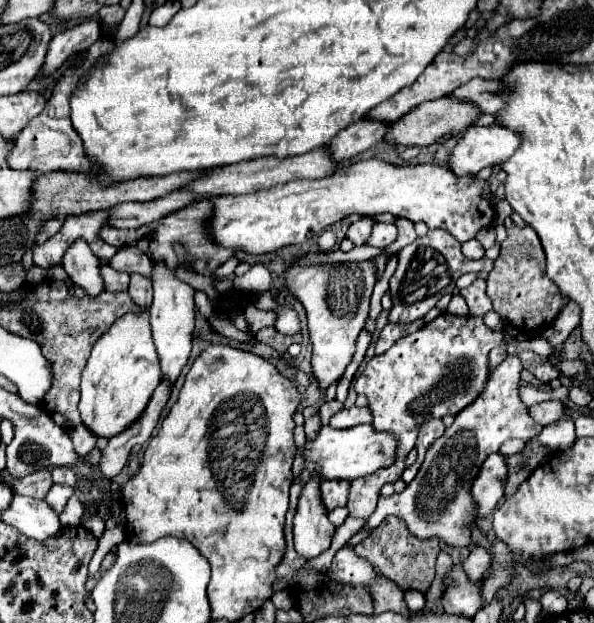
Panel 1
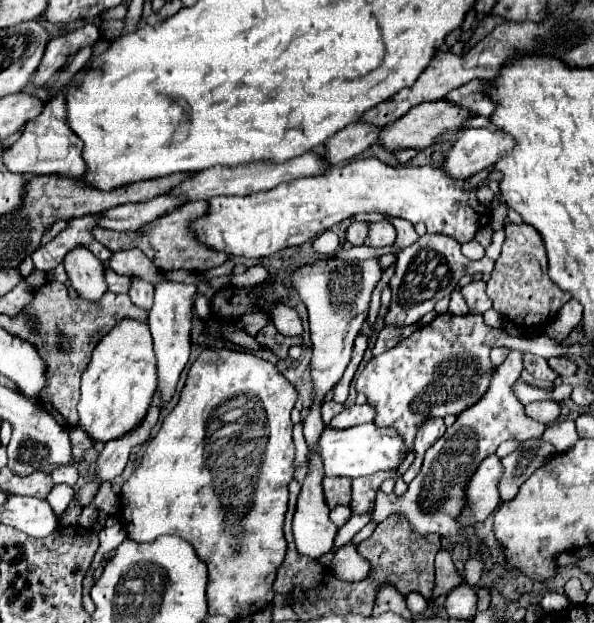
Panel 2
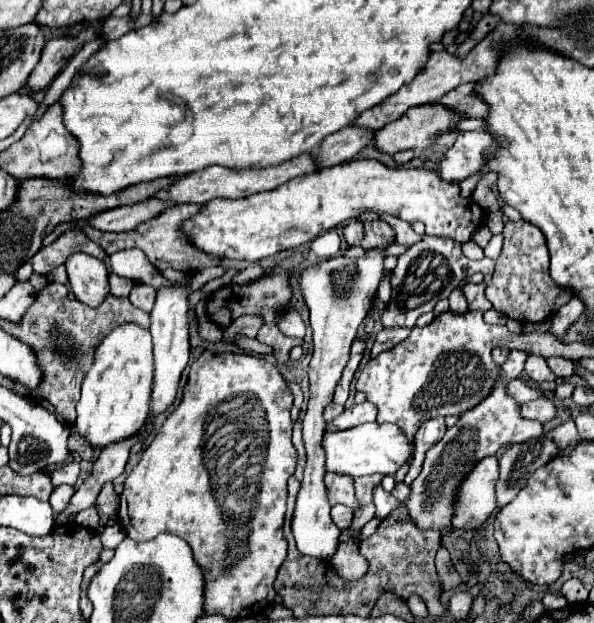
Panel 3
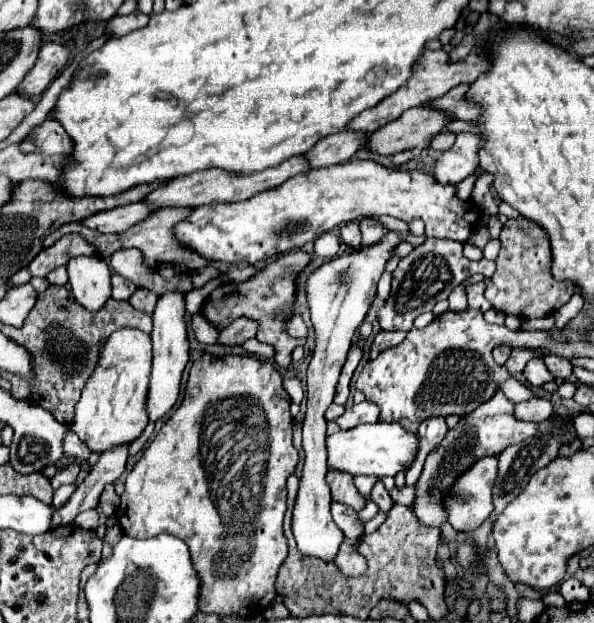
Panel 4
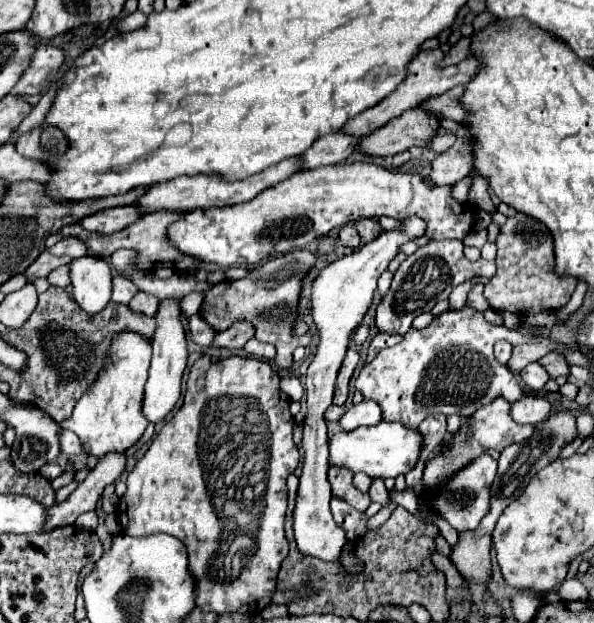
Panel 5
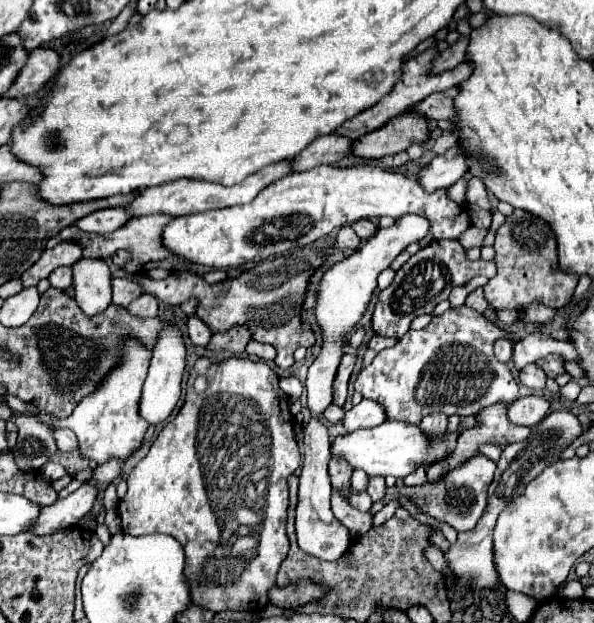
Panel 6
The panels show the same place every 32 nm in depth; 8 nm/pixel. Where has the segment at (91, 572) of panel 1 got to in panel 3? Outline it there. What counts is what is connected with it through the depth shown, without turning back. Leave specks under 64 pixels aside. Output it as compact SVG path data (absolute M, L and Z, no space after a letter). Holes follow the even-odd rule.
M116 523L112 526L106 526L100 535L104 548L115 549L116 546L126 537L126 532L121 524Z

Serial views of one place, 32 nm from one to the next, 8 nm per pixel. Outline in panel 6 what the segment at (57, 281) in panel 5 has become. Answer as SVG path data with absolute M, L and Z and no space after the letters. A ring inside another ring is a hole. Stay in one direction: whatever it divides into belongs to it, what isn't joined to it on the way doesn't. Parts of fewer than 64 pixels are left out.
M62 266L62 268L54 270L54 272L48 276L48 282L50 282L54 288L66 290L68 286L72 286L72 268L70 268L70 266Z

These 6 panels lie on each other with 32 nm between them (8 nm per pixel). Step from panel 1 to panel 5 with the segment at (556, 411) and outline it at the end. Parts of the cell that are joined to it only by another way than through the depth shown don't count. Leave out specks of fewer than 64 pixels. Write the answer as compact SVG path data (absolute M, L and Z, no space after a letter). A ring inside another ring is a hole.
M528 396L520 402L512 404L512 418L520 424L540 424L552 414L552 406L548 400L540 396Z

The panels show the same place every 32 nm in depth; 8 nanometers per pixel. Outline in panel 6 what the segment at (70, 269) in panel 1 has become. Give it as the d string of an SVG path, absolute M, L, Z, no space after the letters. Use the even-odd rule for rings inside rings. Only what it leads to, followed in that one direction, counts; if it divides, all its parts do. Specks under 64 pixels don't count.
M80 258L74 266L74 300L86 316L96 316L106 310L112 300L112 274L106 262Z

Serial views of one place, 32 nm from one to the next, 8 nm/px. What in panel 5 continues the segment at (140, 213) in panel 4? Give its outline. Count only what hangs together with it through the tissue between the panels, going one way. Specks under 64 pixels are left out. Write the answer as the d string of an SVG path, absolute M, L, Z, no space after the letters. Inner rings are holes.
M130 204L130 206L110 208L110 210L102 210L98 214L86 216L80 224L86 230L100 232L100 234L110 234L110 232L124 230L124 226L130 226L130 222L136 222L140 216L142 214L138 214L138 210L134 210L134 204Z

